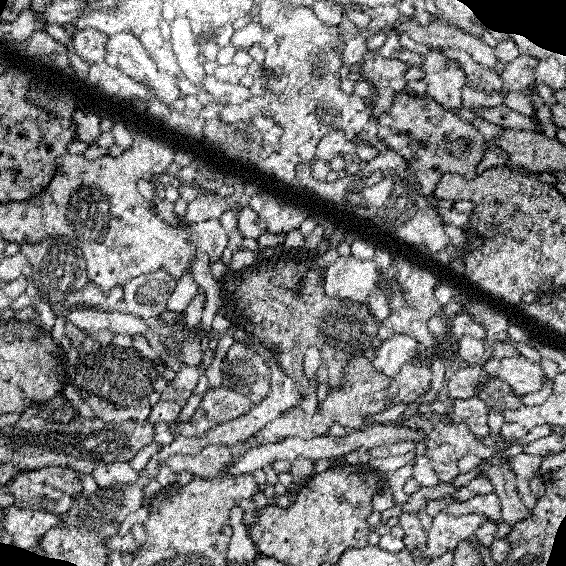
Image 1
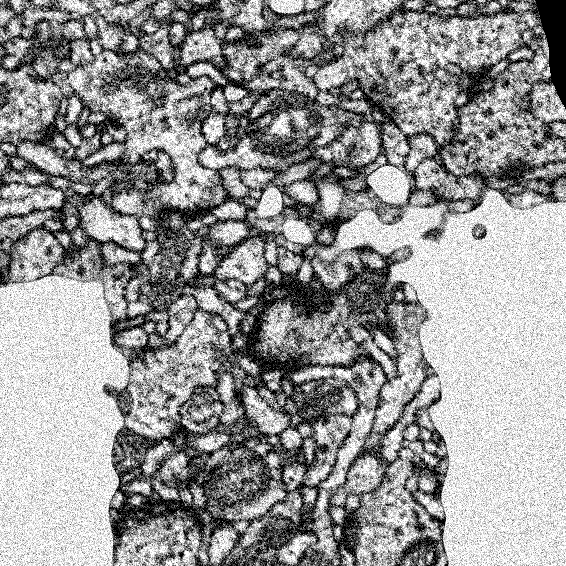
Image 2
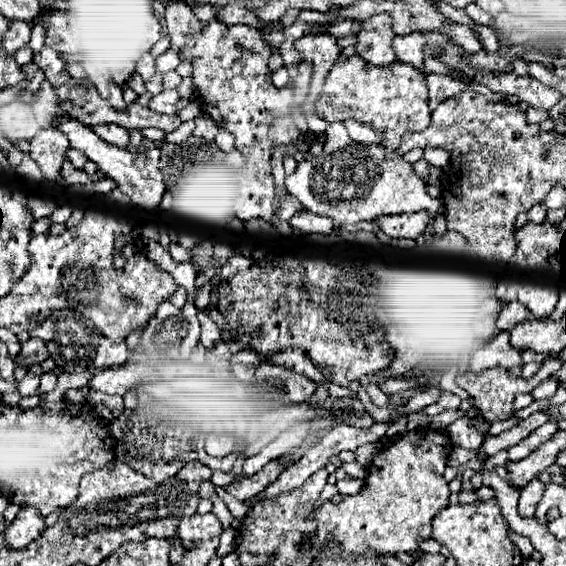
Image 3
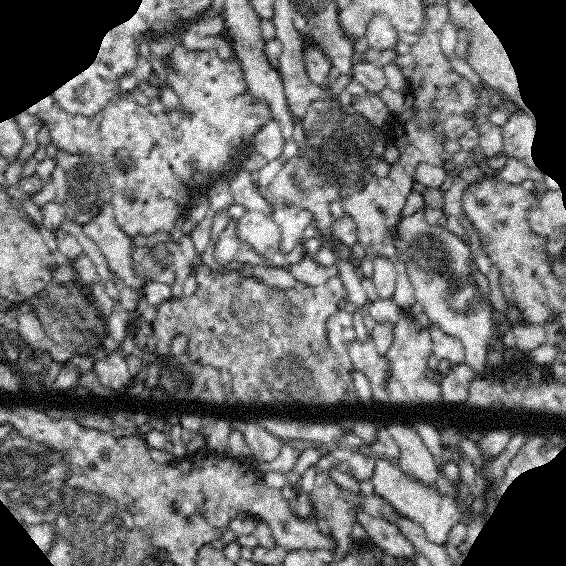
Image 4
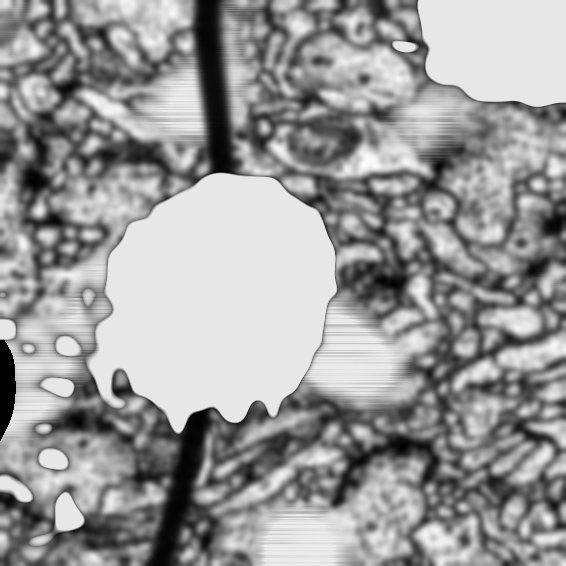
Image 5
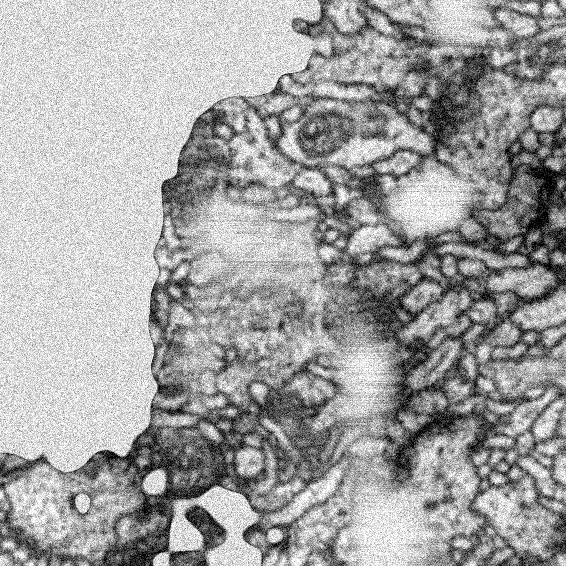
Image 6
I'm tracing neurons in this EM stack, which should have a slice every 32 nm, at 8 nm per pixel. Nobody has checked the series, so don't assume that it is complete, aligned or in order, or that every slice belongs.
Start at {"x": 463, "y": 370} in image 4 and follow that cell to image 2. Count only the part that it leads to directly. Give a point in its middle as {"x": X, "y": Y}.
{"x": 422, "y": 146}

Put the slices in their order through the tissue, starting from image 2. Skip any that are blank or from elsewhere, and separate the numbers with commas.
2, 1, 3, 5, 6, 4

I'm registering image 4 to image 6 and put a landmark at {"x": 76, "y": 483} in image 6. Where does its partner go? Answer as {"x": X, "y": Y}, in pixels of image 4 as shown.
{"x": 2, "y": 233}

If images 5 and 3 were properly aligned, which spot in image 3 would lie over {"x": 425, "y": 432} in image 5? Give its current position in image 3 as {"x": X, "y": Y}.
{"x": 445, "y": 416}

